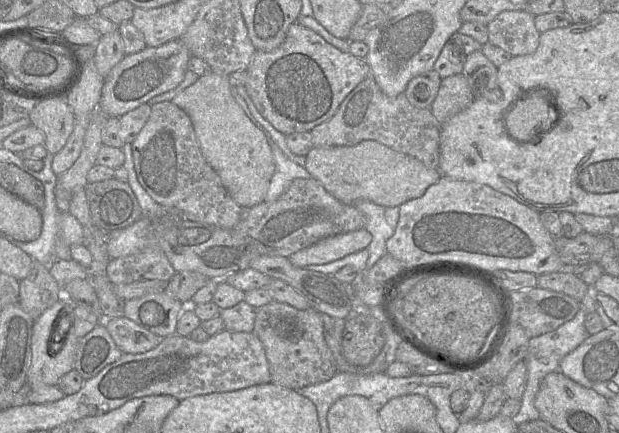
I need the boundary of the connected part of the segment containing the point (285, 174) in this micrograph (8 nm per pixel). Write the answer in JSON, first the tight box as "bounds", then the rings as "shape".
{"bounds":[265,130,312,201],"shape":[[[265,130],[265,135],[275,161],[275,172],[270,181],[265,201],[274,201],[283,194],[294,179],[309,179],[312,176],[305,167],[291,161],[284,154],[278,145],[272,141],[271,135],[267,130]]]}

